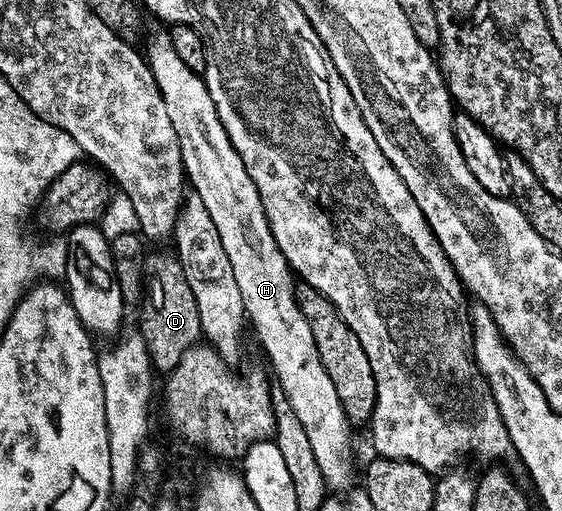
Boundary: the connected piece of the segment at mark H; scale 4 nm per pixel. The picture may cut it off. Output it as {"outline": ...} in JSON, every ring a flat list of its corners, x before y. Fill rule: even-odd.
{"outline":[[167,30,158,32,149,41,146,62,162,93,162,101,166,101,170,125,174,125,187,186,202,197,202,205,206,205,214,229,218,229,222,249,226,249,230,269,234,269,234,278,242,293,247,322,250,327,252,323,261,349,268,354,268,363,276,374,275,382,286,393,290,409,294,409,310,439,310,449,314,449,314,461,318,461,318,469,322,469,325,484,336,490,333,492,347,492,353,486,348,414,338,397,338,389,334,389,334,381,330,381,330,373,326,373,322,365,322,357,318,357,314,333,310,333,310,325,306,325,306,317,302,317,302,309,298,309,296,287,292,283,294,275,274,241,262,197,254,181,250,181,250,173,246,173,246,165,242,165,242,157,238,157,218,117,218,109,203,78,178,61]]}

